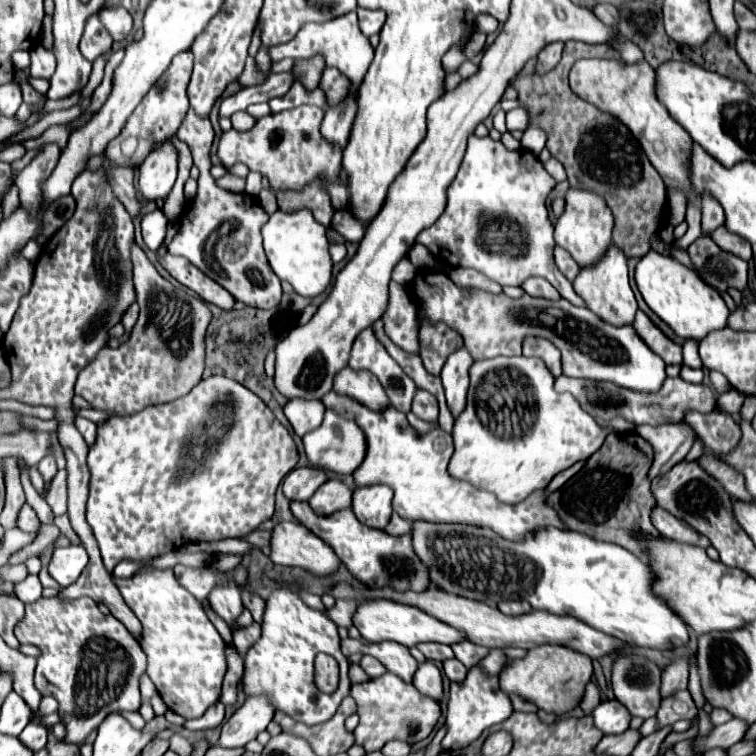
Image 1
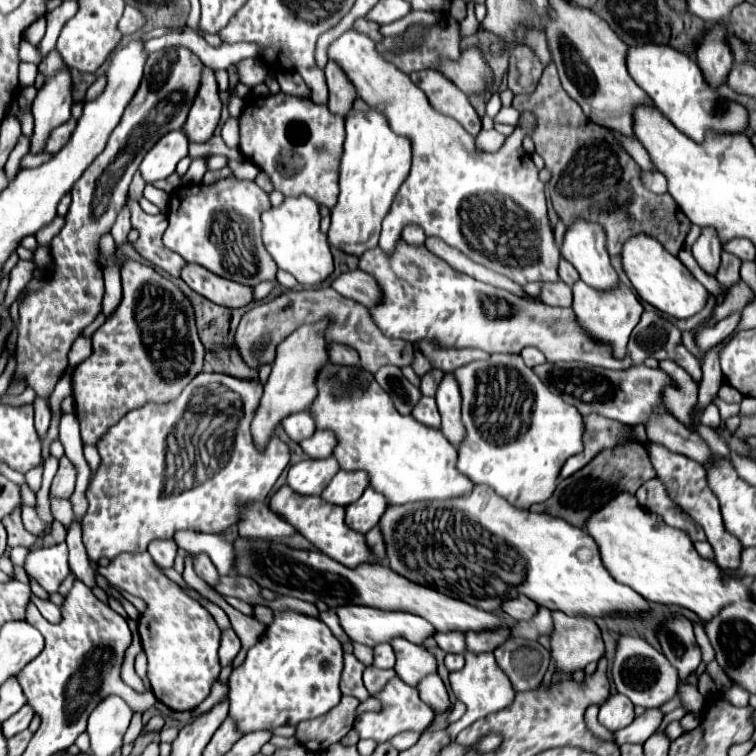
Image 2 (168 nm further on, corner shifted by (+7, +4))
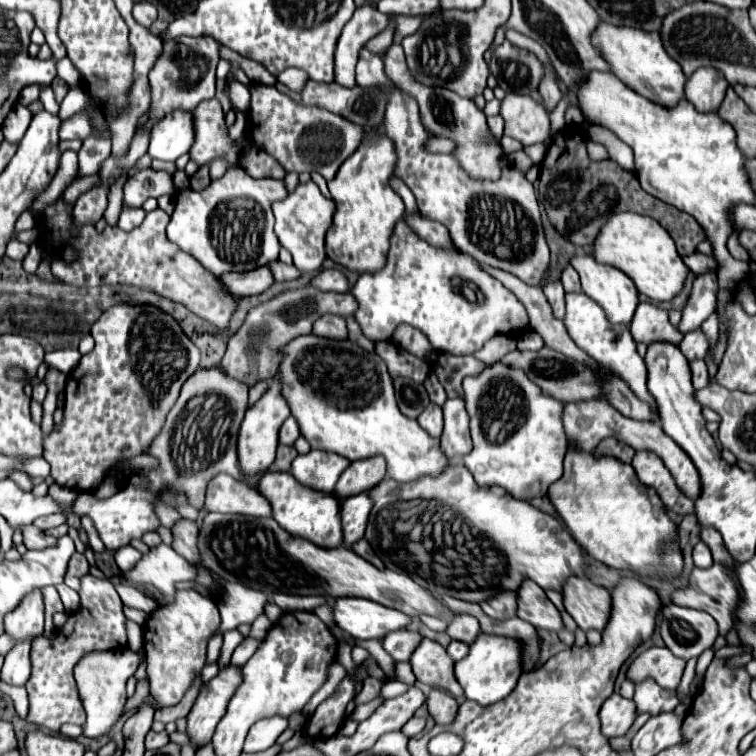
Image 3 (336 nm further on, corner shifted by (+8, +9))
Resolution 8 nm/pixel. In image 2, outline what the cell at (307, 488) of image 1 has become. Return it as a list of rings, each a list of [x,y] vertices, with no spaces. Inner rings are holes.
[[[335,458],[325,460],[303,460],[289,468],[287,484],[297,494],[313,494],[319,496],[321,490],[329,484],[329,480],[339,472],[339,464]]]

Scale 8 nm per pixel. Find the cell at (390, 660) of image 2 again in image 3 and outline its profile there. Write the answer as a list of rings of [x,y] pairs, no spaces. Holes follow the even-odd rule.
[[[392,631],[384,637],[382,645],[392,655],[394,661],[408,661],[414,653],[414,647],[418,647],[418,641],[422,641],[422,635],[416,631]]]

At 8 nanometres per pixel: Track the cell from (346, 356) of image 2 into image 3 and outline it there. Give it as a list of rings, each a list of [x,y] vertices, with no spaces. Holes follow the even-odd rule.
[[[322,315],[318,323],[314,323],[314,335],[330,337],[330,339],[348,339],[346,321],[338,319],[338,315]]]

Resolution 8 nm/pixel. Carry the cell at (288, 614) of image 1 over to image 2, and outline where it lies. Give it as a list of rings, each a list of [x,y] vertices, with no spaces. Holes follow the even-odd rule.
[[[295,610],[273,612],[273,622],[265,628],[259,642],[253,648],[249,648],[243,664],[233,668],[229,676],[229,694],[227,694],[229,716],[237,720],[243,734],[255,730],[269,730],[281,724],[295,726],[303,720],[319,718],[339,704],[341,670],[343,670],[341,642],[331,634],[331,630],[319,618],[305,616]]]

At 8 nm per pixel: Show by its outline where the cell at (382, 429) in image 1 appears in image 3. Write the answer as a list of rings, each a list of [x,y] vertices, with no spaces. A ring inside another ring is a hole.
[[[310,333],[302,339],[290,341],[286,345],[286,351],[282,351],[278,377],[282,383],[282,397],[286,399],[294,419],[298,419],[298,427],[306,441],[312,445],[312,449],[332,451],[350,461],[374,457],[376,453],[380,453],[386,457],[388,463],[386,477],[400,483],[414,481],[422,475],[436,477],[450,463],[440,451],[440,441],[432,439],[418,425],[416,419],[410,419],[400,413],[386,363],[376,353],[364,351],[350,339],[322,339]]]

